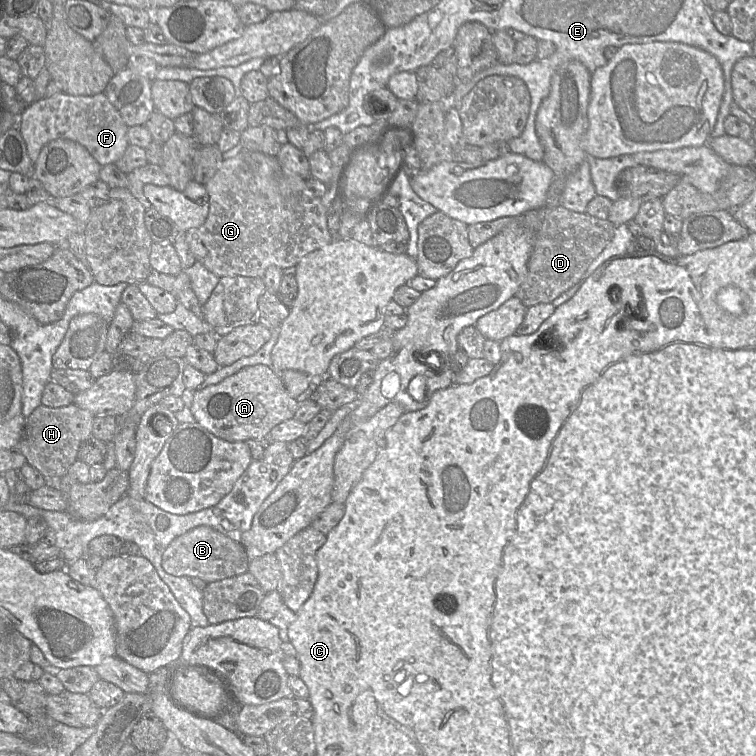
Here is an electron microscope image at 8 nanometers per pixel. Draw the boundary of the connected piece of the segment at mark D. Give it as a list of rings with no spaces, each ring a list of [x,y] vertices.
[[[559,205],[554,208],[529,210],[519,216],[504,216],[468,225],[471,246],[477,248],[516,219],[530,228],[533,234],[533,249],[527,264],[527,276],[514,295],[527,308],[540,303],[551,303],[578,283],[590,264],[610,243],[616,228],[608,219],[573,212]]]

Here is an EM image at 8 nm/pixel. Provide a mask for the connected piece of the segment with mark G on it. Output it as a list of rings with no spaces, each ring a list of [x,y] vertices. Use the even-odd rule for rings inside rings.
[[[243,149],[238,155],[233,158],[224,160],[214,174],[214,176],[205,184],[209,194],[209,212],[206,221],[203,225],[195,229],[189,229],[185,232],[185,239],[195,259],[204,265],[210,272],[218,277],[228,276],[246,276],[246,277],[262,277],[266,269],[271,266],[277,266],[285,269],[295,266],[307,254],[325,247],[332,241],[332,235],[327,226],[327,210],[321,199],[316,196],[307,186],[307,179],[303,179],[299,175],[293,173],[287,168],[283,168],[277,156],[267,155],[258,151],[247,151]]]

